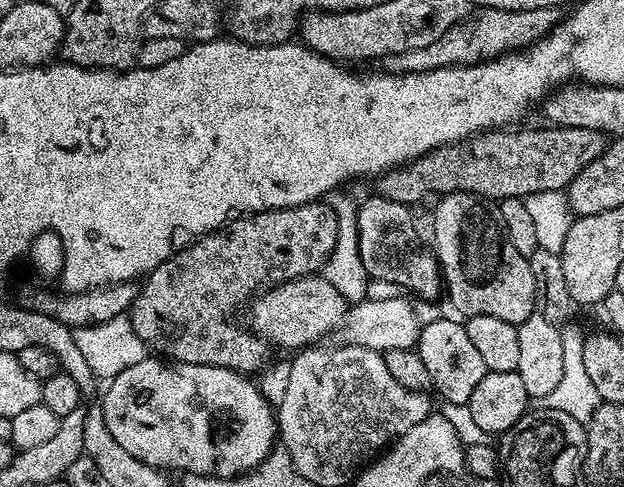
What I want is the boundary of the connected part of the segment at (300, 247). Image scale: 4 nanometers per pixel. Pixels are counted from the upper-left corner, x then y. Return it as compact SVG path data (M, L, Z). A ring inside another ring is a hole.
M313 202L311 204L303 204L297 208L272 208L269 212L254 212L225 224L223 228L218 228L209 235L193 239L187 248L183 248L181 252L176 252L166 262L162 262L152 272L149 272L139 285L136 300L130 309L133 329L137 332L138 338L153 353L159 354L161 357L167 358L172 362L218 366L219 368L229 368L241 374L253 374L252 372L258 371L260 363L264 360L264 355L270 351L269 345L247 327L244 327L245 329L239 328L235 324L236 307L244 303L244 305L247 305L257 293L267 289L269 286L284 284L287 280L296 280L299 276L311 276L319 273L323 269L330 258L330 254L334 250L334 246L338 242L338 218L336 217L336 209L331 203L324 203L328 202Z

